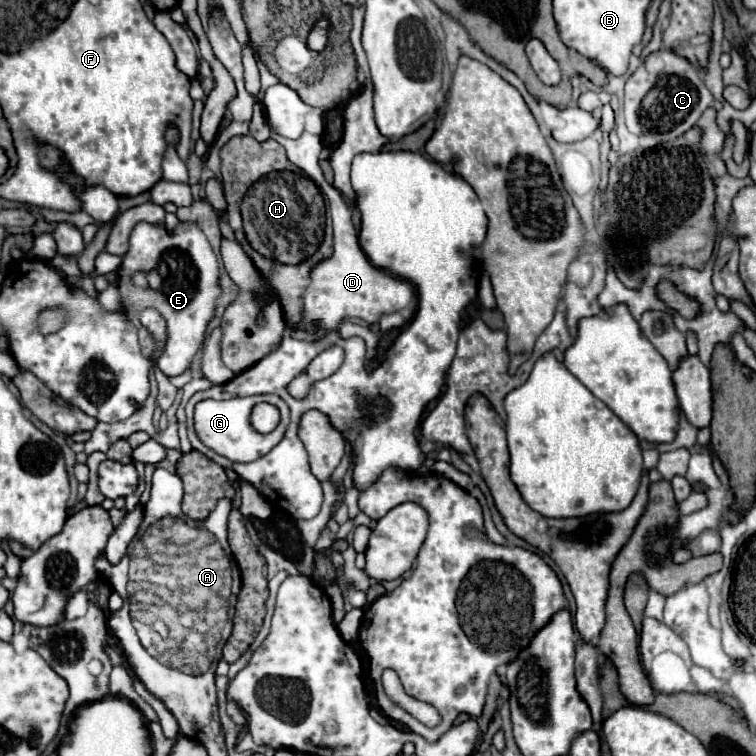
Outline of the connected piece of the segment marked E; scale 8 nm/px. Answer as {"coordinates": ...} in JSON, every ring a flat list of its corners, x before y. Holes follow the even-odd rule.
{"coordinates":[[138,223,132,229,130,235,130,249,122,257,122,267,118,269,118,291,122,295,124,313,130,315,130,321,138,329,140,347,144,357,154,359,156,343,152,335,146,331,146,327,138,321,136,313,152,307,156,309,164,321,166,321,166,345,160,353,160,357,154,359,154,365,166,375,174,377,188,369,190,361,194,359,196,351,202,347,204,331,210,319,214,317,216,299,220,295,218,285,218,259,206,239,206,235,198,229,194,223,178,223,176,233,170,237,164,229,164,225,150,225,150,223],[158,269,162,277,162,287,158,291,154,289,142,289,132,285,132,275,136,271,152,271]]}

